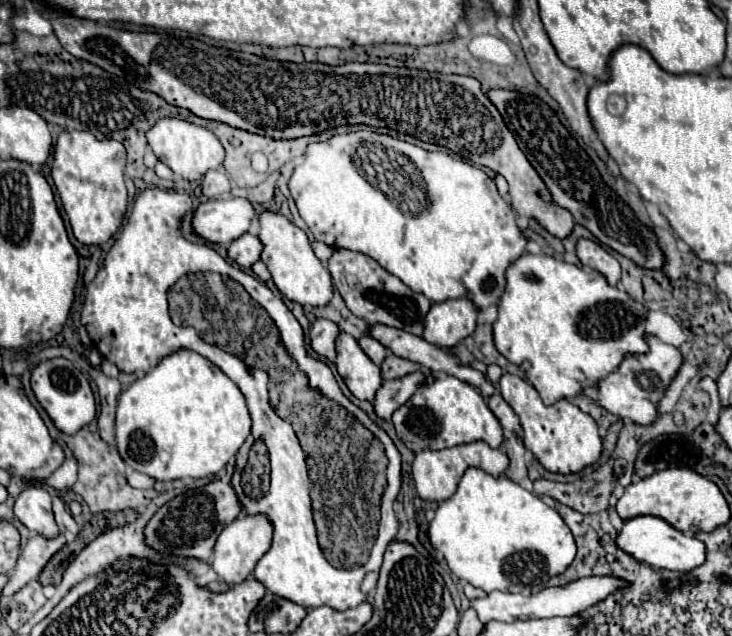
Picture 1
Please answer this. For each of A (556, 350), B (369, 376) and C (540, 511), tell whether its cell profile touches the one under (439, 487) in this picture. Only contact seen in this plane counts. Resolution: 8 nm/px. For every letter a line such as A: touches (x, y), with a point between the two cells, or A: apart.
A: apart
B: apart
C: touches (462, 475)

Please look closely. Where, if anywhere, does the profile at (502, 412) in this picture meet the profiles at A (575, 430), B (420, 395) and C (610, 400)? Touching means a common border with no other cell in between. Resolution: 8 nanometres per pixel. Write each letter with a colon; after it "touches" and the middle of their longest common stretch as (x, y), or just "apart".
A: touches (512, 409)
B: touches (494, 414)
C: apart

